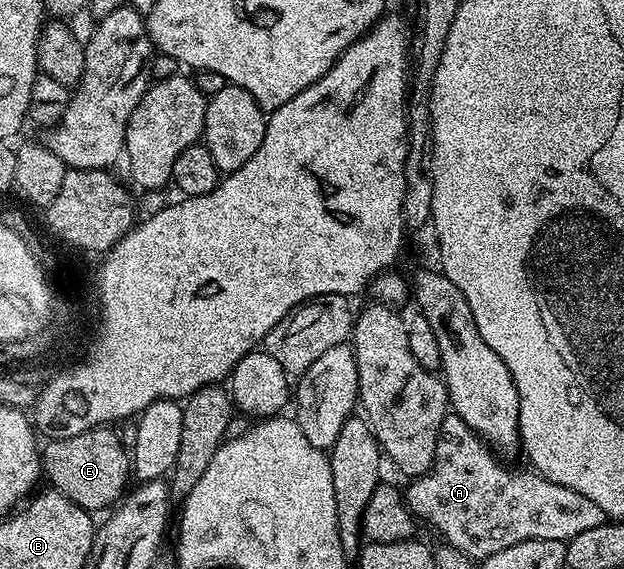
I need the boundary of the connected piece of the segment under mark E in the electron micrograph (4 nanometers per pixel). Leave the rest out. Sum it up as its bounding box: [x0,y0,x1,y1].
[41,425,131,513]

